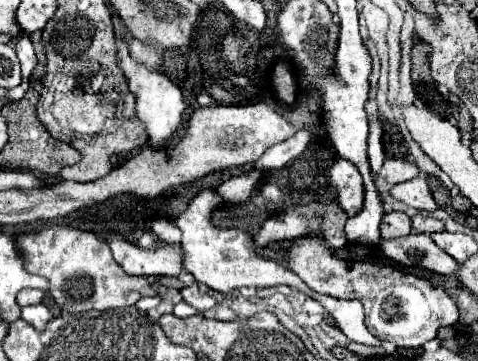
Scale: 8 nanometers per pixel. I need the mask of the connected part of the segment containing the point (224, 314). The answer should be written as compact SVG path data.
M216 304L214 308L202 312L202 316L204 316L204 318L214 318L214 320L234 320L234 318L236 318L236 314L234 314L230 308L220 306L220 304Z

